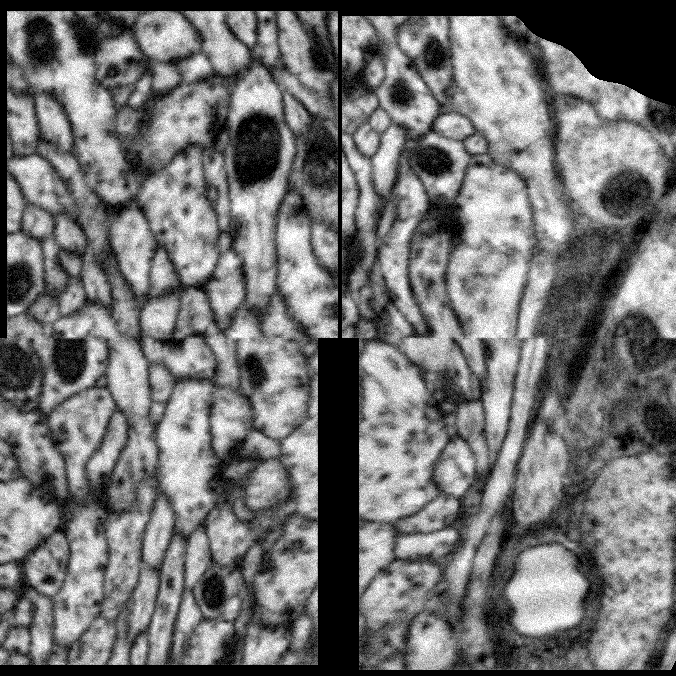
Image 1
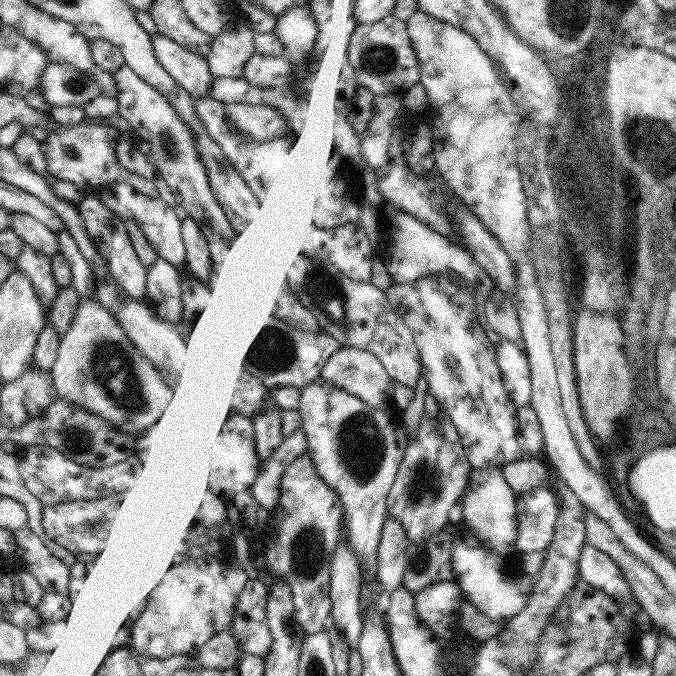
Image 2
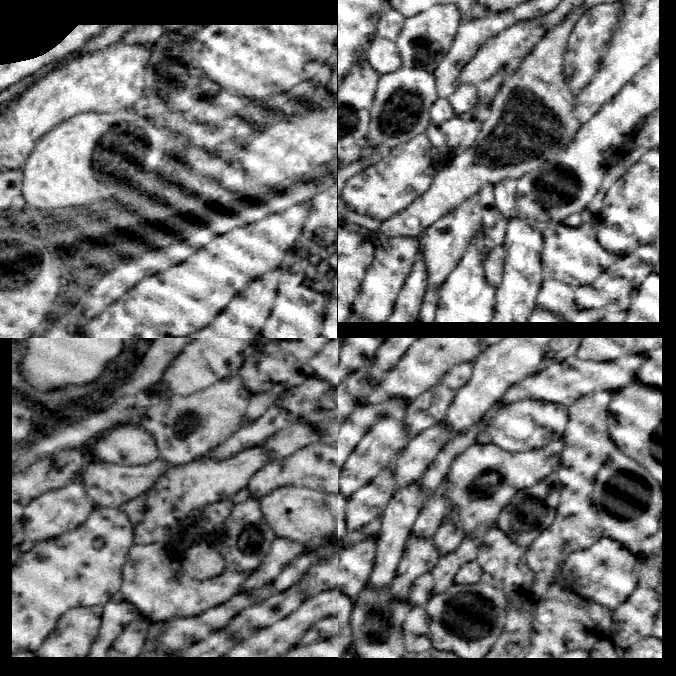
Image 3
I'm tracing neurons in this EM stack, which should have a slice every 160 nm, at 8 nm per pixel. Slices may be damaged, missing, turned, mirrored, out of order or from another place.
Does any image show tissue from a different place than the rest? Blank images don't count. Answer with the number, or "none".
none

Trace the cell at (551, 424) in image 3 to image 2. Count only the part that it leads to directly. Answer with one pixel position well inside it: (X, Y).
(227, 457)

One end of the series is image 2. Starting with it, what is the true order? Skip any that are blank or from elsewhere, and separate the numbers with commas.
2, 1, 3

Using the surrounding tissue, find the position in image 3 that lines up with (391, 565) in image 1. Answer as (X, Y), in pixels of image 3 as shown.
(158, 458)

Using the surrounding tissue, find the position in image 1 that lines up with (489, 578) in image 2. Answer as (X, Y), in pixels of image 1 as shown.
(271, 623)

